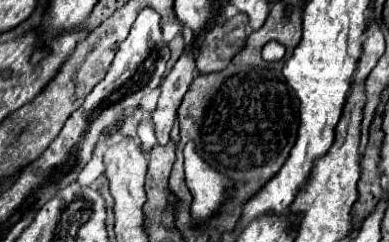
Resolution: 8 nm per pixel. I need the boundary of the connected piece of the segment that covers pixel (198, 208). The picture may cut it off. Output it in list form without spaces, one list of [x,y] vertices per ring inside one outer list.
[[[186,144],[184,158],[186,184],[194,196],[192,216],[196,220],[206,220],[222,202],[222,192],[226,186],[230,186],[230,182],[226,182],[226,178],[222,178],[214,168],[206,166],[206,162],[198,158],[194,144]]]

